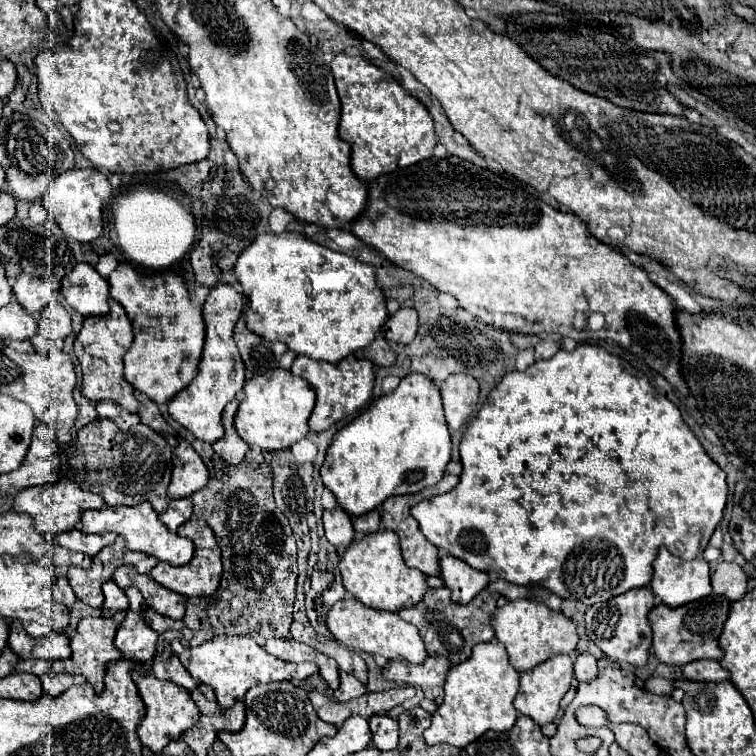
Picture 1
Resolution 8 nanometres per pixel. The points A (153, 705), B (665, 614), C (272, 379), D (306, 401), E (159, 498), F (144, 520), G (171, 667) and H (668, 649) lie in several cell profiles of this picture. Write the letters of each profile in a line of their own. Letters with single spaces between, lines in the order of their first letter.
A
B H
C D
E
F
G

